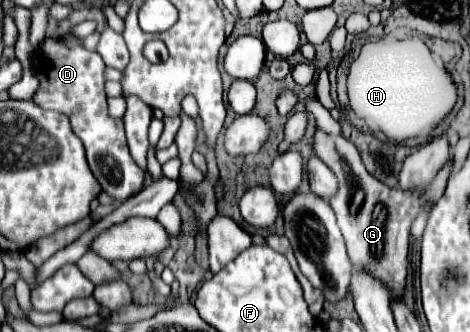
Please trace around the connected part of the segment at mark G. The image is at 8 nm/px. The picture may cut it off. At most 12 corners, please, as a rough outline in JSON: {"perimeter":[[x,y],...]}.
{"perimeter":[[316,130],[338,176],[330,204],[354,270],[404,296],[410,224],[426,196],[384,186],[352,142]]}

